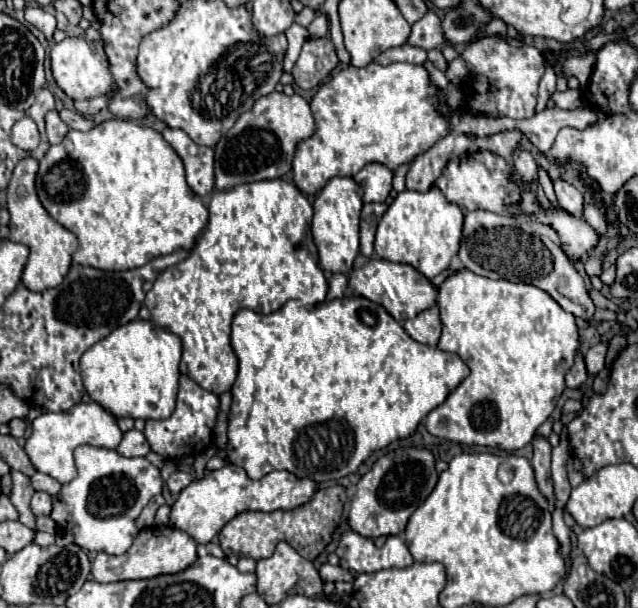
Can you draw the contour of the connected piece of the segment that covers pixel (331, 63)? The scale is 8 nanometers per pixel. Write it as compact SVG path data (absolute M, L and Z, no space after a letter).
M309 39L303 43L297 65L293 67L293 79L301 89L315 89L337 65L339 59L331 39Z

